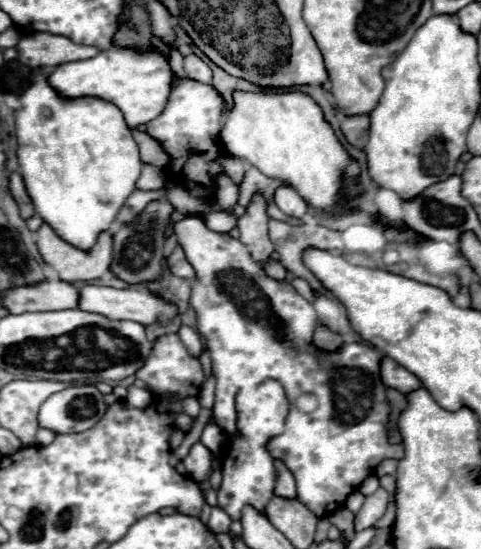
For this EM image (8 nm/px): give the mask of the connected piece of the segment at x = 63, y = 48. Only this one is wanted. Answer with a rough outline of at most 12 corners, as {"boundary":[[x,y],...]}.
{"boundary":[[25,35],[19,61],[55,67],[95,57],[101,49],[77,45],[61,35]]}

